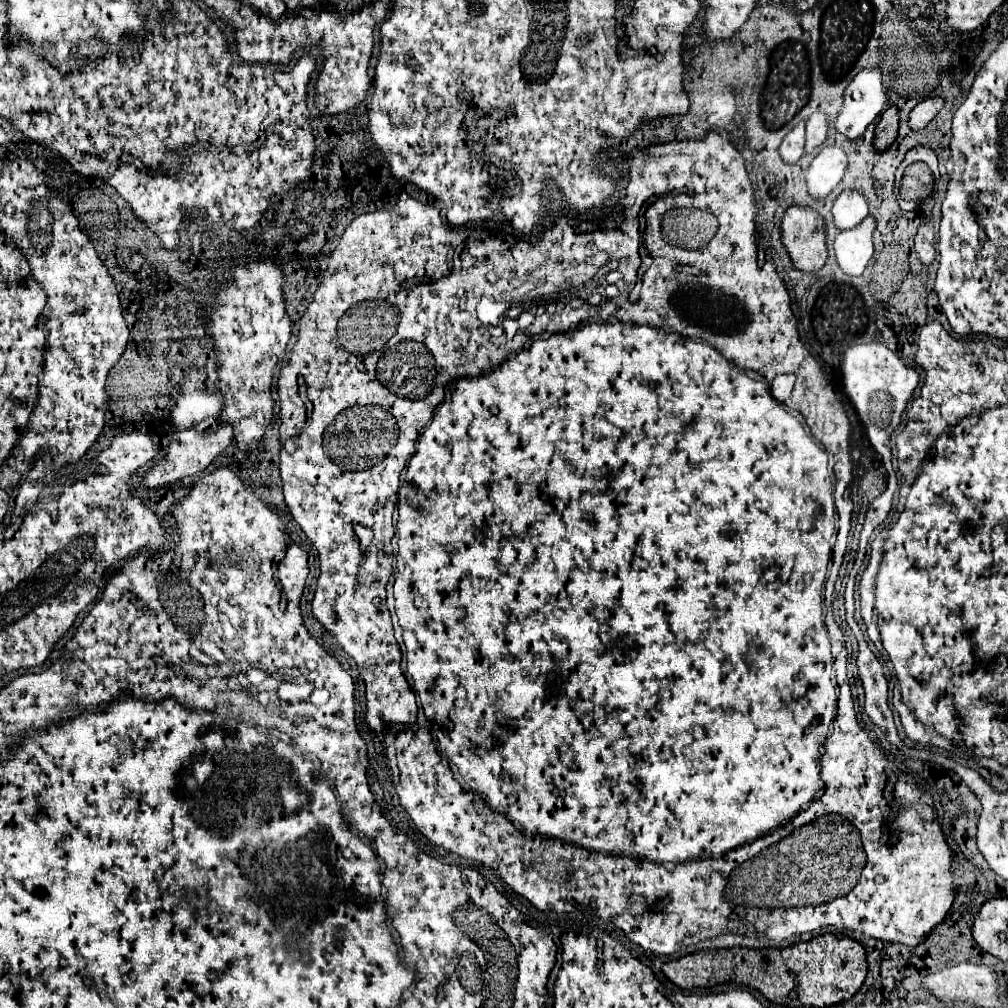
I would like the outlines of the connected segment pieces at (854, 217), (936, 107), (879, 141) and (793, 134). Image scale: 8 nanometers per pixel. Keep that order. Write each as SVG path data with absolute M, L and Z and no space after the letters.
M844 190L832 208L834 222L838 228L854 228L858 226L870 212L870 204L866 196L858 190Z
M940 96L922 100L922 102L910 112L910 128L912 128L912 130L924 128L942 108L944 108L944 98L940 98Z
M892 104L886 108L886 112L882 112L882 120L876 126L876 136L874 136L876 150L884 150L896 140L898 126L900 126L900 110L898 106Z
M806 120L800 122L794 130L788 132L788 136L780 144L780 156L788 164L796 164L804 156L804 140L806 140Z

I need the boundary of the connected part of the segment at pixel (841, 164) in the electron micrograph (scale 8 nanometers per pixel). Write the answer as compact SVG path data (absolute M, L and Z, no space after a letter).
M838 144L824 146L808 168L806 174L808 192L816 198L828 196L842 180L846 166L848 166L848 154L842 150L842 146Z

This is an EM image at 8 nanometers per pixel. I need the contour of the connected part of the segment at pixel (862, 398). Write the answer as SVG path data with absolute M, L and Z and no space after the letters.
M872 340L868 344L854 344L844 352L842 384L844 392L858 410L870 444L882 456L882 460L890 460L890 436L898 428L906 402L910 400L918 384L916 370L906 366L900 356L884 346L880 340Z

